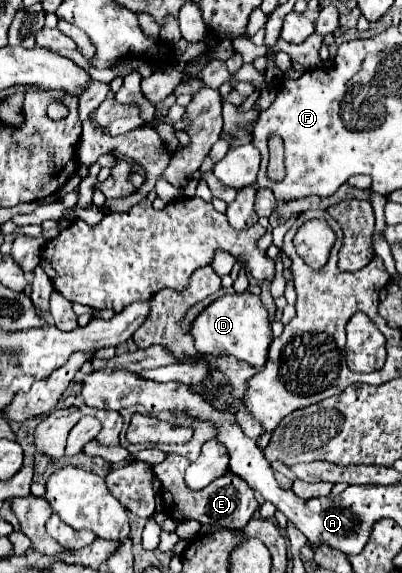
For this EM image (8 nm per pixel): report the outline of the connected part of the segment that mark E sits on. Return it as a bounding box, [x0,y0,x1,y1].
[157,454,259,532]

